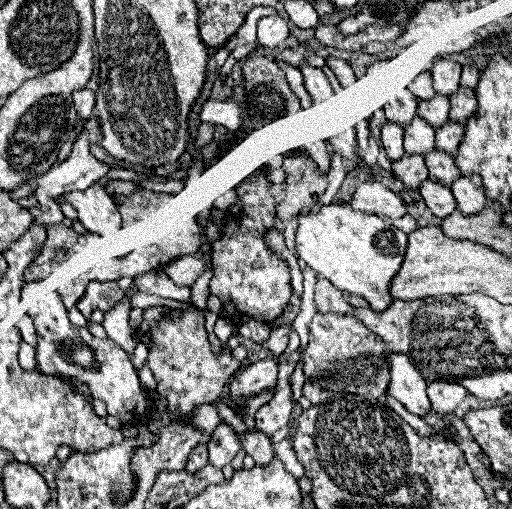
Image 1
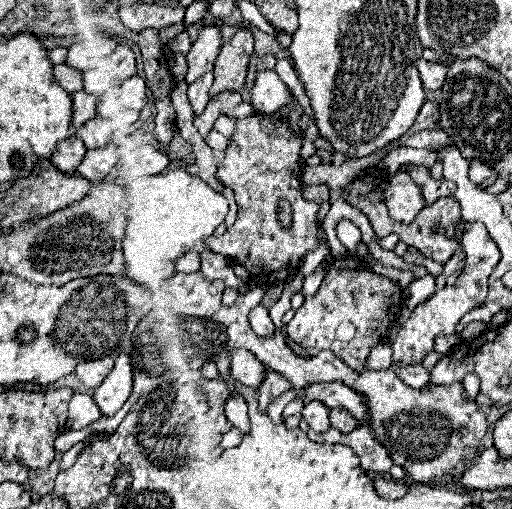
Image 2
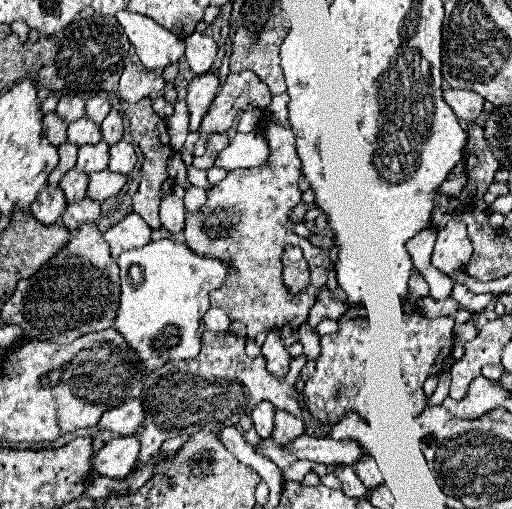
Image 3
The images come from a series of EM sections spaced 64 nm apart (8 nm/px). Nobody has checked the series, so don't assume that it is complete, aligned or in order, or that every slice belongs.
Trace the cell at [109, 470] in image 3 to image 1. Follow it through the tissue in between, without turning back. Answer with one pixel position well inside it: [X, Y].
[406, 385]

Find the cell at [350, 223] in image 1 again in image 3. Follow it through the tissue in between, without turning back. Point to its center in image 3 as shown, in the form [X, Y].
[164, 285]

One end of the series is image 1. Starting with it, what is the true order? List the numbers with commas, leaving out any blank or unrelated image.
1, 2, 3

